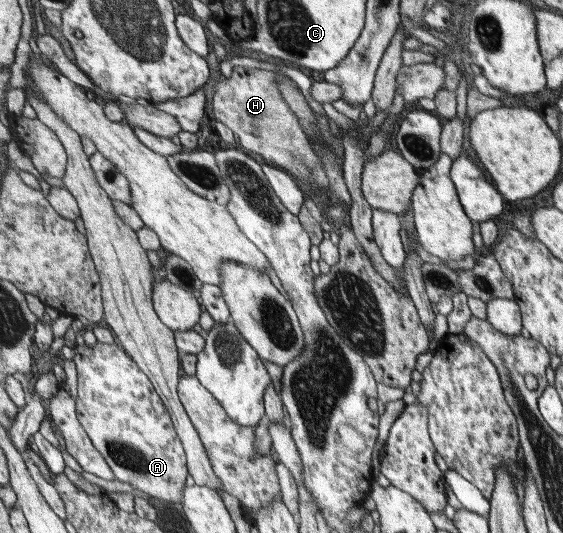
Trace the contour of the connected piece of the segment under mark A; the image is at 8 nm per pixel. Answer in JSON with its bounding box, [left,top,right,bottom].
[71,341,188,506]

